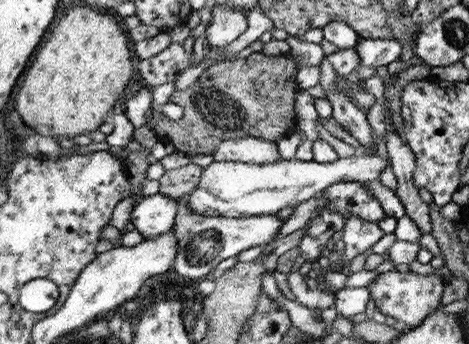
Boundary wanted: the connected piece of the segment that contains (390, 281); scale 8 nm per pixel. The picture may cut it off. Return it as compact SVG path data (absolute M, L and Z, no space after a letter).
M393 270L379 273L375 283L371 283L365 288L369 290L371 299L383 314L404 321L408 327L413 327L421 325L425 317L429 317L431 313L442 306L441 299L443 297L441 295L443 295L446 284L447 281L436 273L421 275L411 271L403 273Z

